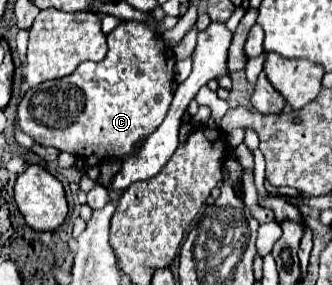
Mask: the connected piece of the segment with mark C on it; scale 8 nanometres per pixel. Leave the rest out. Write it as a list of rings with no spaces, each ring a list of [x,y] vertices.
[[[122,21],[112,33],[108,33],[108,55],[100,63],[84,61],[72,75],[64,79],[44,81],[28,89],[22,95],[22,101],[18,103],[18,125],[24,133],[28,133],[34,139],[34,143],[68,151],[74,157],[132,157],[140,151],[140,147],[156,131],[156,127],[162,125],[170,109],[174,63],[174,51],[162,39],[162,35],[150,31],[140,21]]]

